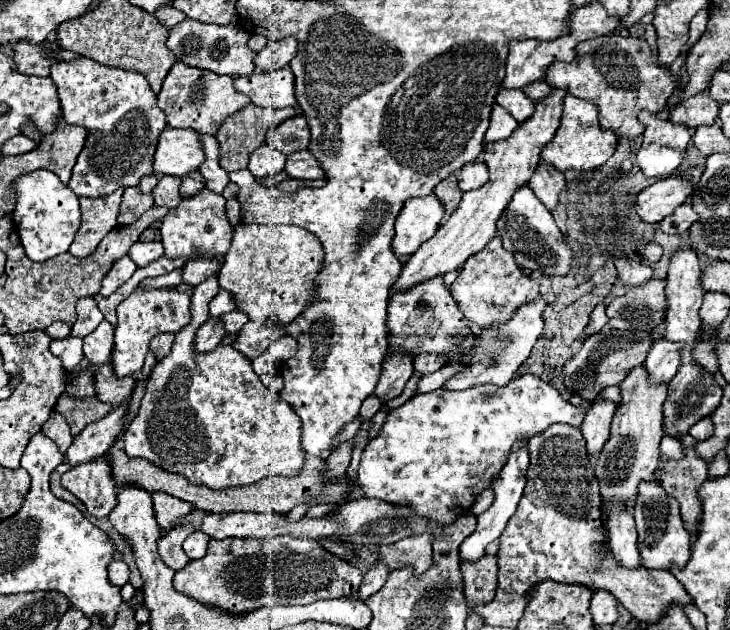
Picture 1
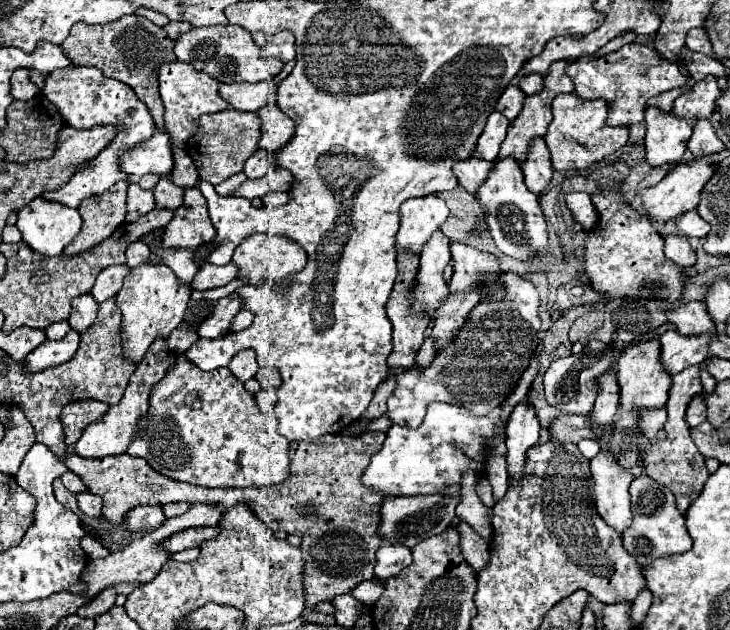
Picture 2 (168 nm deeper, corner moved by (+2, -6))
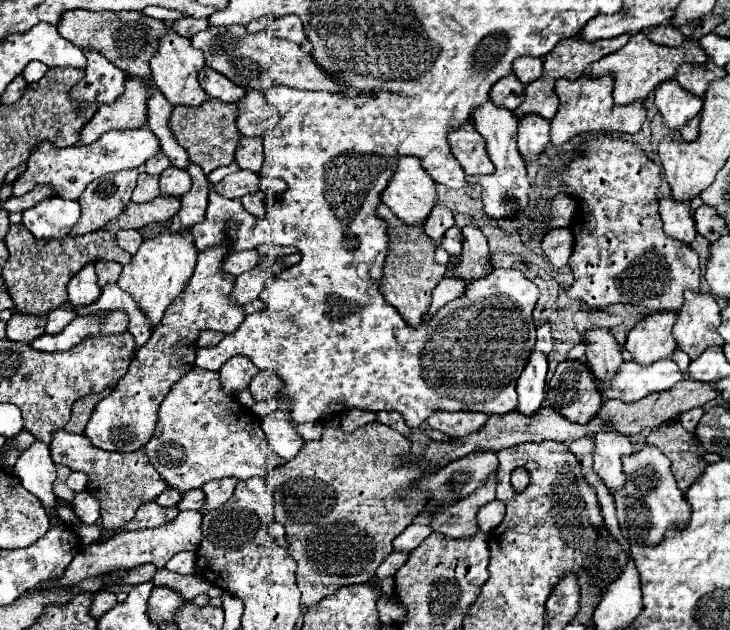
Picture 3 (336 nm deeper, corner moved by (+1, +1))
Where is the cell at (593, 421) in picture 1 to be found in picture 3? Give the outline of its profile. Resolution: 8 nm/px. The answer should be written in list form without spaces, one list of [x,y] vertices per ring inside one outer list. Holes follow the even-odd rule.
[[[591,328],[583,334],[585,356],[589,368],[595,372],[597,380],[611,378],[615,370],[623,364],[619,344],[615,342],[611,330],[607,328]]]

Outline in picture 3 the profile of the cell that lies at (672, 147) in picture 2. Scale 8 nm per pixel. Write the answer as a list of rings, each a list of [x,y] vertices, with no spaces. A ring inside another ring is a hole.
[[[667,80],[655,92],[655,106],[659,108],[665,126],[671,130],[679,130],[693,116],[699,114],[703,106],[703,98],[691,96],[691,92],[679,88],[677,80]]]

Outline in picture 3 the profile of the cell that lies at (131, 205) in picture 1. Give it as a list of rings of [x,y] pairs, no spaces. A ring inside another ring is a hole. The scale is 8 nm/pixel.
[[[141,172],[131,200],[133,202],[147,202],[147,200],[153,200],[155,196],[159,196],[159,176],[151,176],[147,172]]]

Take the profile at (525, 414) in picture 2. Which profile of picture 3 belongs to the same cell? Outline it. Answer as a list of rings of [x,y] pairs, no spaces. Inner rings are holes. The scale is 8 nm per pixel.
[[[531,352],[525,370],[517,380],[519,394],[519,412],[531,416],[539,410],[545,396],[545,374],[547,374],[547,356],[543,352]]]

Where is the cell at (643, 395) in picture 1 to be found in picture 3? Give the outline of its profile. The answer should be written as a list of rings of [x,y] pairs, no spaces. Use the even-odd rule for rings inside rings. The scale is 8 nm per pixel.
[[[657,312],[639,320],[627,334],[625,348],[637,364],[653,364],[661,358],[671,358],[677,348],[673,338],[677,312]]]

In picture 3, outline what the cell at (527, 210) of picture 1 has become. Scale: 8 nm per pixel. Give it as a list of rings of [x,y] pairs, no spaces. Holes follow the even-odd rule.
[[[491,100],[481,104],[473,112],[473,122],[477,132],[487,140],[487,152],[491,162],[495,164],[495,174],[489,176],[465,176],[469,184],[479,184],[483,188],[483,204],[485,212],[491,218],[507,218],[515,216],[521,208],[527,208],[527,192],[529,192],[529,178],[525,172],[525,162],[517,150],[517,120],[507,108],[499,108]]]

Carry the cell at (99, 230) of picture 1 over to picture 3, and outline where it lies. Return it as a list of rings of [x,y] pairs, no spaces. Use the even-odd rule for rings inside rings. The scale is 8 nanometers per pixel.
[[[121,170],[115,174],[93,180],[79,198],[81,218],[71,230],[71,236],[81,236],[103,228],[109,220],[115,220],[129,204],[139,170]]]

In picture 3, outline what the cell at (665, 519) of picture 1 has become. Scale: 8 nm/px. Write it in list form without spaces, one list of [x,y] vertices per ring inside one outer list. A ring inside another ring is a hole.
[[[647,444],[639,452],[623,456],[623,474],[627,476],[627,484],[619,492],[611,492],[611,496],[615,498],[617,506],[619,528],[631,544],[655,546],[659,540],[663,540],[669,524],[683,524],[689,518],[691,506],[675,484],[669,458],[659,452],[659,448]]]

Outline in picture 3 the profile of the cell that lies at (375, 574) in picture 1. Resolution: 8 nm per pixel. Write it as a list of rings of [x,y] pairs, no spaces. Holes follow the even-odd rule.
[[[411,524],[407,526],[407,530],[395,538],[395,550],[407,550],[411,552],[413,548],[417,548],[433,530],[427,524]]]

